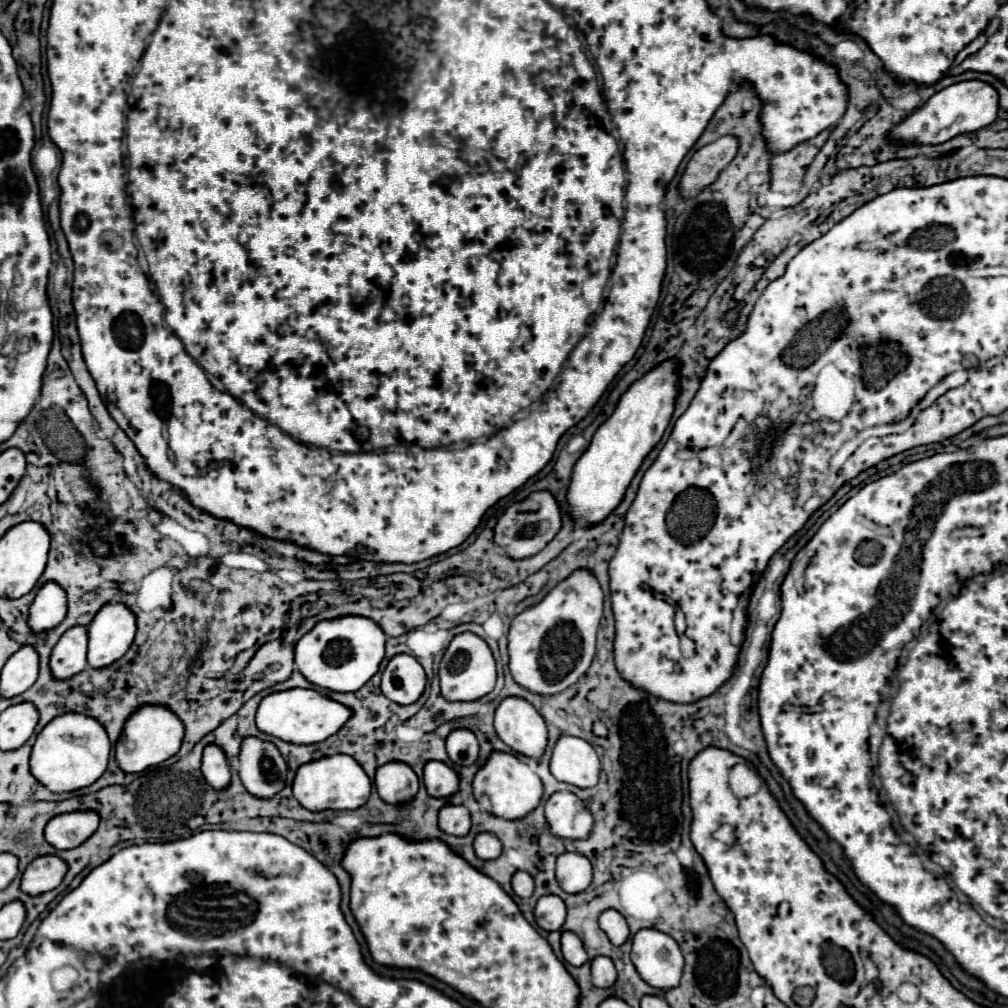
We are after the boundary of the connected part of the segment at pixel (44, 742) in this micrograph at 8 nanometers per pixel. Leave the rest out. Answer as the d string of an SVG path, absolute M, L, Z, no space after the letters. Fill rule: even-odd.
M64 713L62 717L54 717L38 733L30 755L30 771L52 791L64 793L82 789L92 785L106 771L110 749L112 745L102 723L82 713Z

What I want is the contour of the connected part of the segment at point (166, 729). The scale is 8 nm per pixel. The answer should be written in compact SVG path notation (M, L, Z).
M140 705L128 719L122 737L116 743L116 759L122 771L138 773L146 767L158 765L176 755L184 739L184 725L180 717L164 705Z

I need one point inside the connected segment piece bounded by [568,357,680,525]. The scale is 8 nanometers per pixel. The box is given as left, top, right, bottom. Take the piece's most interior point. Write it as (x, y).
(599, 479)

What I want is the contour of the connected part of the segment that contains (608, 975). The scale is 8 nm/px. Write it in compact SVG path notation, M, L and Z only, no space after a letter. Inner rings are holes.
M596 957L592 959L592 983L596 987L610 987L616 981L616 969L610 957Z

